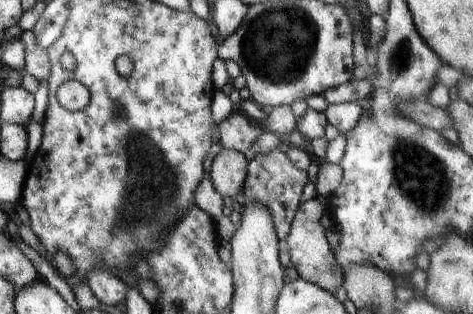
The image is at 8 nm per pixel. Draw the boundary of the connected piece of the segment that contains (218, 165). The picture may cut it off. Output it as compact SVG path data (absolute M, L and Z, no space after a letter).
M222 148L210 167L210 181L223 198L231 198L243 191L248 160L238 150Z

